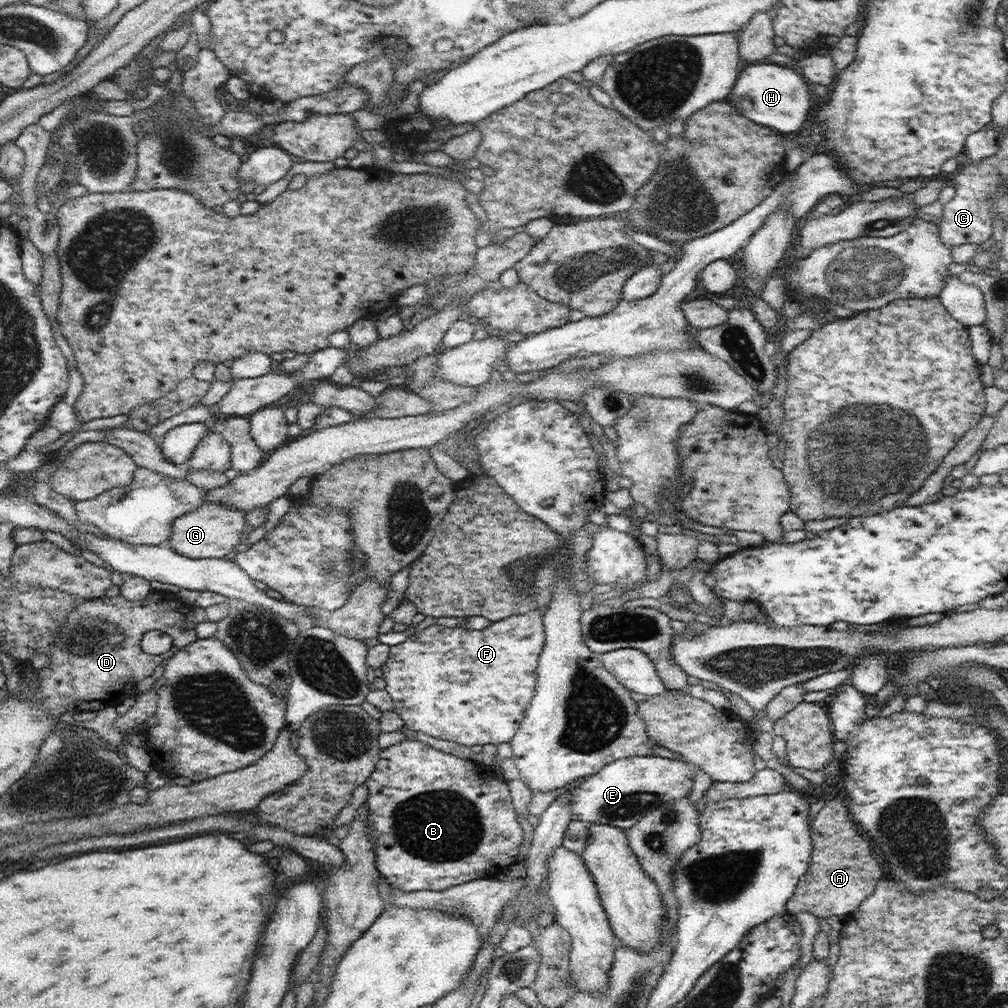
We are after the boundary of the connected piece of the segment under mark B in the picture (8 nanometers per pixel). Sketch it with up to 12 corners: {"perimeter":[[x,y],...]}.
{"perimeter":[[383,748],[367,836],[389,888],[494,879],[524,831],[492,766]]}

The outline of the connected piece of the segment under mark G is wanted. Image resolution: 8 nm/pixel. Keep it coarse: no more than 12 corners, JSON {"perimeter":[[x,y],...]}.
{"perimeter":[[202,503],[173,520],[168,545],[187,558],[228,558],[245,511]]}

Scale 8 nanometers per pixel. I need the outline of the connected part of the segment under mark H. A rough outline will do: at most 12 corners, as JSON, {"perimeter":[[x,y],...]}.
{"perimeter":[[797,67],[741,71],[728,99],[756,124],[792,137],[812,108]]}

